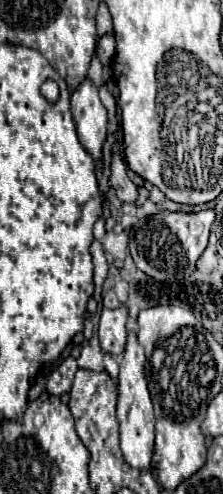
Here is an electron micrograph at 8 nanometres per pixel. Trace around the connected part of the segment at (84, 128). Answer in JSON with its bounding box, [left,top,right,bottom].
[72,77,106,159]

